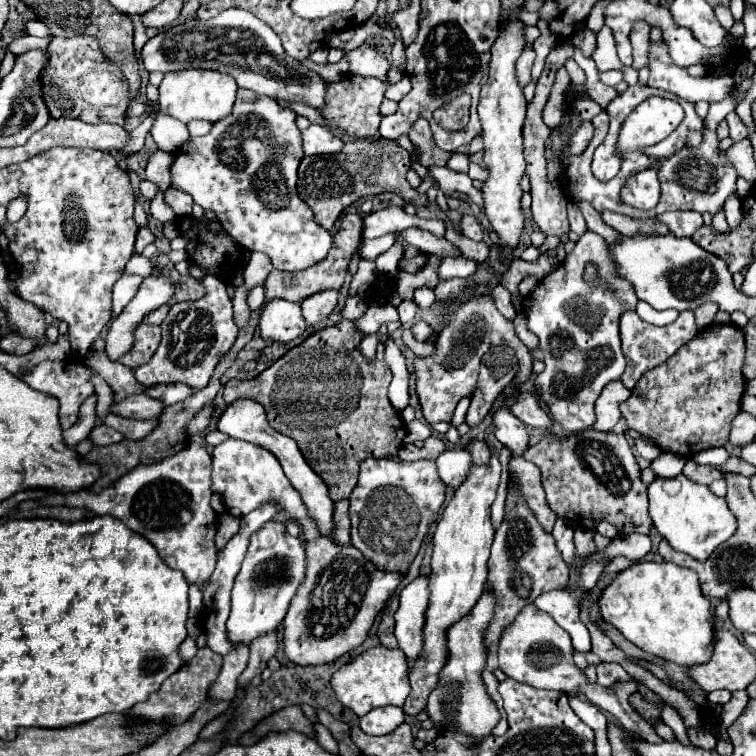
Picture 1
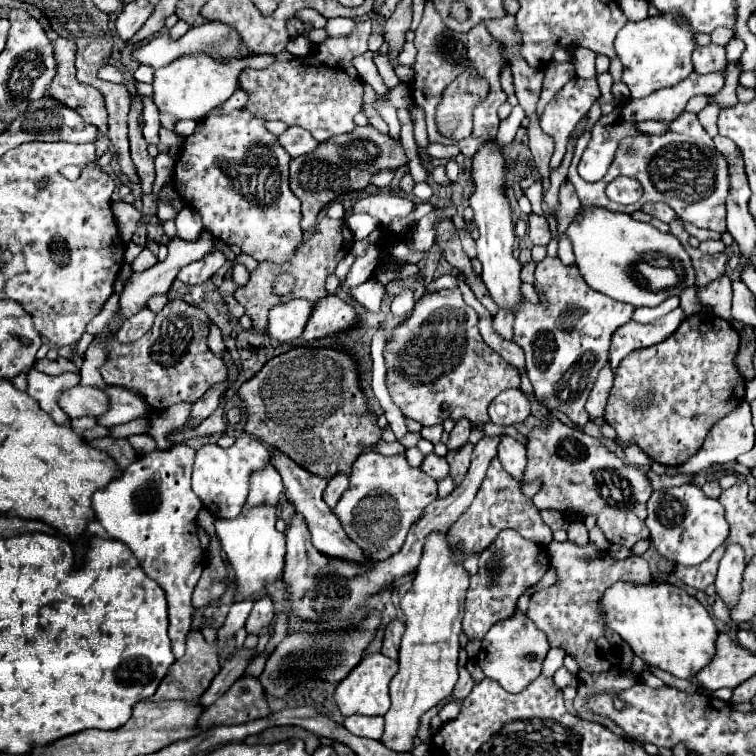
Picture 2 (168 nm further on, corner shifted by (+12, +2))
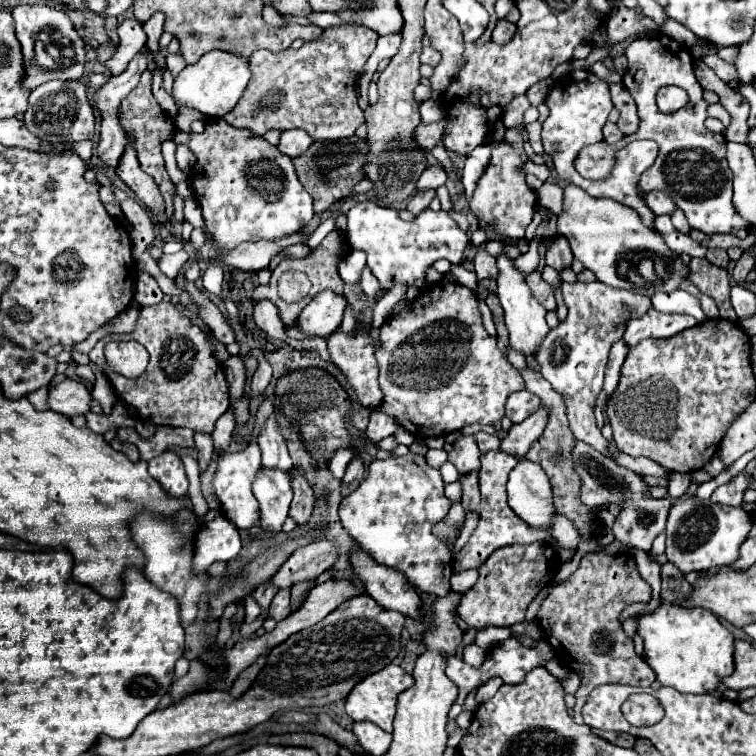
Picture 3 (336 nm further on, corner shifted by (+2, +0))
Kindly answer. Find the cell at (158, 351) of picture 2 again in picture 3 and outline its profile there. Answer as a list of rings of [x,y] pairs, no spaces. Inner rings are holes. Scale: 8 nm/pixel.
[[[156,303],[150,307],[142,307],[136,327],[132,333],[124,335],[108,335],[100,339],[90,351],[90,359],[96,363],[104,363],[102,349],[108,341],[138,341],[150,353],[150,363],[146,371],[134,379],[126,379],[120,375],[110,375],[110,383],[134,413],[148,423],[154,425],[170,425],[170,427],[188,427],[196,433],[212,435],[214,423],[220,415],[230,407],[228,397],[228,381],[224,377],[224,369],[218,365],[214,351],[204,335],[204,331],[190,323],[182,313],[176,311],[172,303]]]

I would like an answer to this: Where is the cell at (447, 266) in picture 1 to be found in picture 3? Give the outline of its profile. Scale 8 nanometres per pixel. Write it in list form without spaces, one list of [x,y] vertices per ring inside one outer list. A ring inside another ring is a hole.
[[[394,285],[394,289],[390,289],[390,293],[386,293],[386,297],[382,297],[382,301],[378,301],[374,305],[374,315],[372,315],[372,329],[380,329],[382,323],[388,319],[390,311],[394,309],[394,305],[406,297],[406,285]]]

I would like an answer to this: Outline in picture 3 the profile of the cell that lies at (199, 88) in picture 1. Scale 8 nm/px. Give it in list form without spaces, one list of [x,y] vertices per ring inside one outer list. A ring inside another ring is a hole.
[[[210,51],[210,53],[202,55],[198,63],[188,65],[178,75],[178,79],[174,81],[172,95],[180,103],[198,109],[204,115],[224,117],[228,111],[232,111],[236,107],[238,99],[242,97],[242,93],[248,85],[248,79],[250,79],[248,65],[250,65],[250,61],[246,57],[228,53],[228,51]]]

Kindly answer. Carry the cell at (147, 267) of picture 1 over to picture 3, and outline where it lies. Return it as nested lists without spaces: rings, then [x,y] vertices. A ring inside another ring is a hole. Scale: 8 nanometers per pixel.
[[[182,249],[182,251],[174,253],[174,255],[162,255],[158,267],[160,267],[160,271],[162,271],[166,277],[176,279],[186,261],[188,261],[188,253]]]

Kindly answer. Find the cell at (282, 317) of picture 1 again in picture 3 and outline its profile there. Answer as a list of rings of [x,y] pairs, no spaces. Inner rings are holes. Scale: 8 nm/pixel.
[[[320,291],[308,307],[298,317],[298,329],[302,333],[312,333],[318,337],[332,335],[344,317],[348,301],[344,295],[338,295],[334,291]]]

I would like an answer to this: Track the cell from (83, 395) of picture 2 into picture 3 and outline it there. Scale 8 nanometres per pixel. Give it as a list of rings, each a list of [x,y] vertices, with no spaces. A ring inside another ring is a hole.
[[[64,379],[48,389],[48,407],[66,417],[84,415],[90,411],[90,391],[76,379]]]

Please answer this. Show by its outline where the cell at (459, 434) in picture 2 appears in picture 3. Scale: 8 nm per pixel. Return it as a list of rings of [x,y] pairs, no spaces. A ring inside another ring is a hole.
[[[472,435],[460,437],[454,443],[452,451],[448,453],[448,461],[456,465],[460,475],[468,475],[472,471],[478,471],[478,457],[480,457],[480,451],[478,451],[476,439]]]

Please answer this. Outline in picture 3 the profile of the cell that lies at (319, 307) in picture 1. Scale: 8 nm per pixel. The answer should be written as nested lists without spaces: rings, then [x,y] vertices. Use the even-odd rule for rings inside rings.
[[[358,329],[354,337],[344,335],[342,331],[336,331],[326,339],[326,343],[328,343],[328,351],[330,351],[334,363],[344,373],[350,387],[356,391],[358,403],[362,407],[376,407],[382,401],[382,391],[378,387],[378,363],[376,363],[376,357],[374,357],[376,347],[374,347],[374,343],[368,335],[368,329]]]

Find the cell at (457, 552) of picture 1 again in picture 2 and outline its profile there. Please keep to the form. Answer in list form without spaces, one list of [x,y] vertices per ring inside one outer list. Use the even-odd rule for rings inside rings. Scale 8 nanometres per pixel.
[[[432,531],[424,543],[422,559],[416,569],[416,577],[412,581],[410,591],[402,597],[400,607],[406,615],[406,631],[402,635],[400,643],[400,669],[394,675],[390,683],[390,699],[392,707],[384,715],[384,733],[380,740],[392,751],[406,753],[414,747],[412,739],[416,737],[418,731],[418,721],[420,715],[428,709],[432,709],[440,699],[448,697],[458,681],[458,653],[460,653],[460,633],[462,633],[462,617],[464,617],[464,601],[466,601],[466,591],[470,583],[470,573],[464,569],[464,563],[460,561],[460,555],[464,555],[460,545],[452,545],[448,531]]]

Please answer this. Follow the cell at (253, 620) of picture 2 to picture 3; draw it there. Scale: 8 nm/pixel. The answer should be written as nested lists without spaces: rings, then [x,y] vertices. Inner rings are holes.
[[[290,587],[288,589],[280,589],[268,609],[270,617],[276,621],[282,621],[290,615]]]

